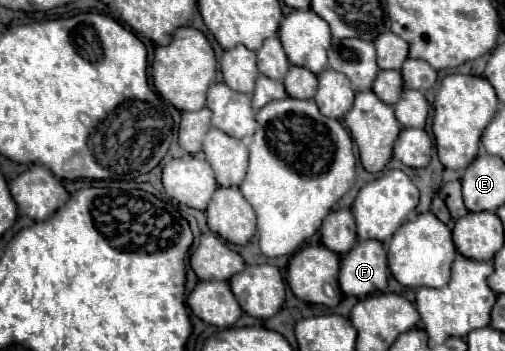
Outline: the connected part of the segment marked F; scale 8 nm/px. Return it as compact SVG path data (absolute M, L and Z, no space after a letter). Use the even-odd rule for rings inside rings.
M363 240L357 242L353 250L341 258L341 272L339 272L339 288L347 296L369 296L375 292L383 292L387 288L387 254L379 240Z

